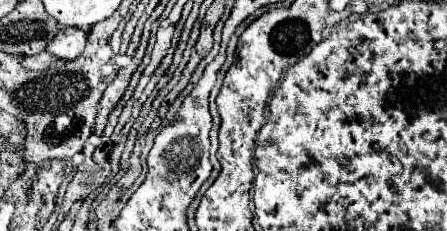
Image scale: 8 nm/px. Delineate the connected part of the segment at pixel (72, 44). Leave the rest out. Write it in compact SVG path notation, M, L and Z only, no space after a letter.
M63 28L49 44L47 52L63 58L63 60L75 60L79 54L83 54L87 44L87 32L75 30L75 28Z

